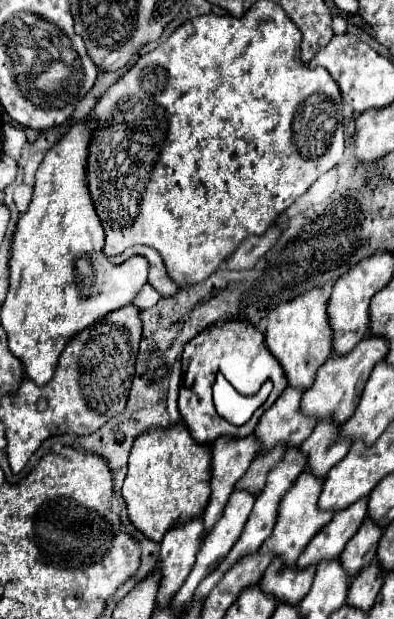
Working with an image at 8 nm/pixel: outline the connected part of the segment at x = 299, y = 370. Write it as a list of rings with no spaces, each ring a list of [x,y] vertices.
[[[313,289],[313,293],[305,293],[305,297],[297,297],[291,303],[279,305],[267,321],[265,343],[271,355],[281,363],[285,377],[295,389],[309,389],[315,381],[317,369],[331,357],[329,349],[329,325],[325,325],[325,305],[327,297],[321,289]]]

